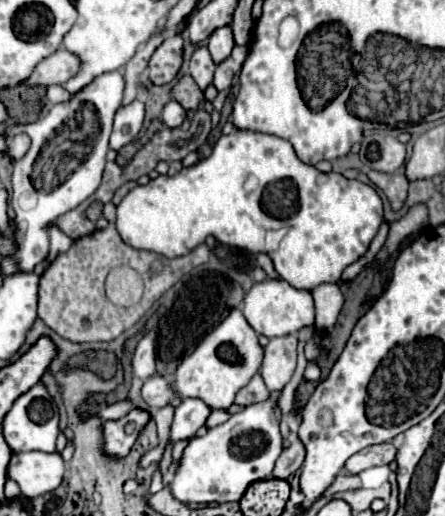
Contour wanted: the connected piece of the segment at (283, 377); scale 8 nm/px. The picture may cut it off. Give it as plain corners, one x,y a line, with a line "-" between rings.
284,335
270,339
264,347
260,373
268,391
282,391
282,387
292,379
296,369
296,343
298,339
294,335

